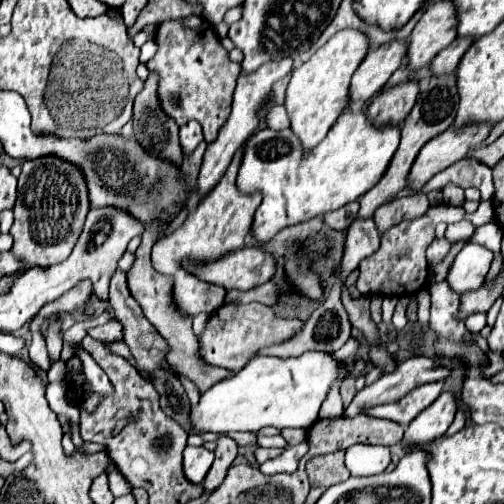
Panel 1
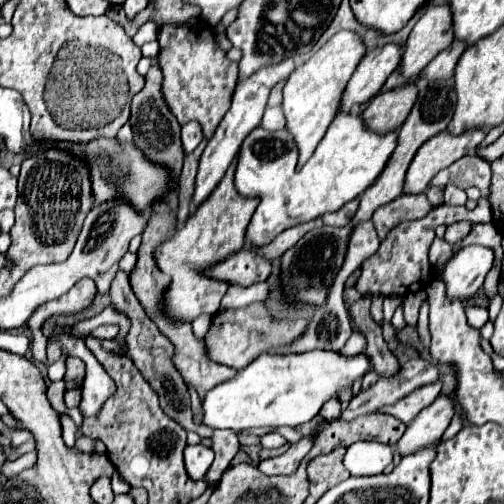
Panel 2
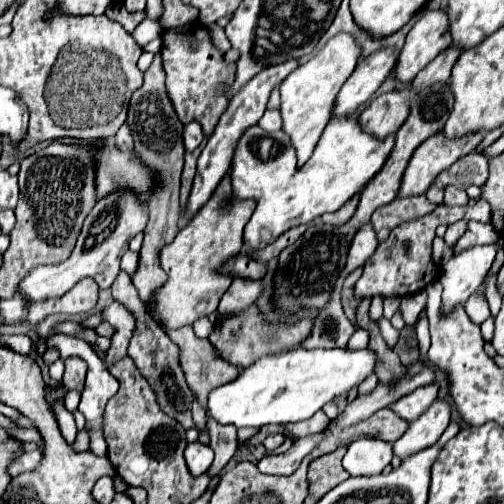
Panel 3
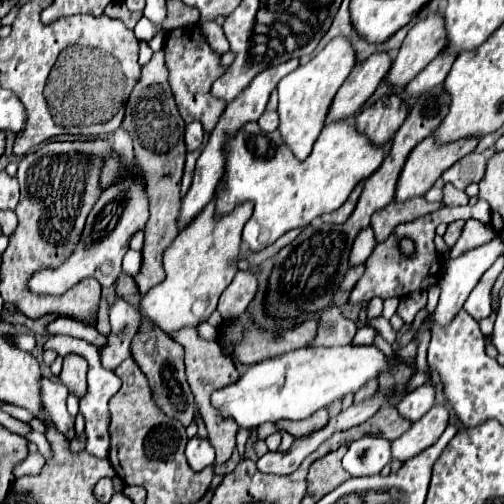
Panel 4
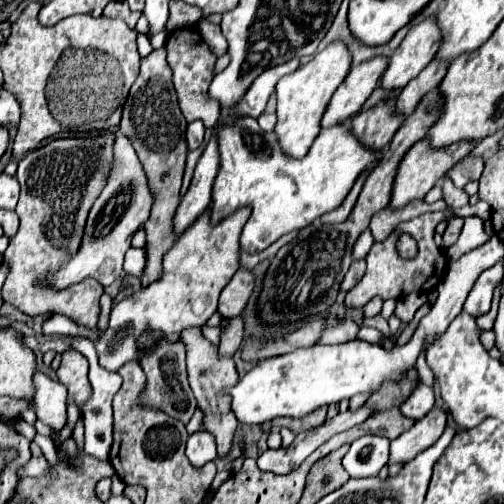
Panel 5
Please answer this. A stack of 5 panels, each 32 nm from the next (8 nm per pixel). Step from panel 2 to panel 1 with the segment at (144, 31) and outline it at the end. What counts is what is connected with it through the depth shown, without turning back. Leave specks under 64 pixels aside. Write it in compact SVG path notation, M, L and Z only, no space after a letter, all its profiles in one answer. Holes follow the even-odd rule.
M146 25L140 32L138 32L132 39L134 41L134 44L141 48L141 46L147 42L154 40L155 38L155 25Z

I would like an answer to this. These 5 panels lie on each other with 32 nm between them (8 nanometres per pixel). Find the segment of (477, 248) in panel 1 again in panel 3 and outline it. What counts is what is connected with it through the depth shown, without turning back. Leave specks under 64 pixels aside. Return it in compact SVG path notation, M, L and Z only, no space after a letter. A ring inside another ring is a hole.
M472 246L454 254L442 264L440 282L444 286L442 308L450 310L456 304L464 304L484 282L496 256L494 246Z

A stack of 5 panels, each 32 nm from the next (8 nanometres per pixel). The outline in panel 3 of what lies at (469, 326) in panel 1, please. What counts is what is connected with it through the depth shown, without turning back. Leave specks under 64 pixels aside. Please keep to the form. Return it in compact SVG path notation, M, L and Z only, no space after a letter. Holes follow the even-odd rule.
M484 284L480 290L476 290L476 294L472 298L468 298L468 302L464 304L470 320L474 320L478 326L490 316L490 310L488 310L488 302L486 302L486 294L484 294Z

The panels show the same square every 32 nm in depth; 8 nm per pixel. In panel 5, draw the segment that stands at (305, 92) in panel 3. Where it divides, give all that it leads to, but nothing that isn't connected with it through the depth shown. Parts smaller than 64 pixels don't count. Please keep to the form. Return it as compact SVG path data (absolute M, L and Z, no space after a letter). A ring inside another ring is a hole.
M334 40L322 52L318 52L308 64L300 66L296 72L284 76L276 84L278 94L278 124L276 134L280 138L280 146L294 158L304 158L320 134L320 120L326 112L326 106L336 92L336 88L344 82L352 66L352 56L348 46L342 40Z

